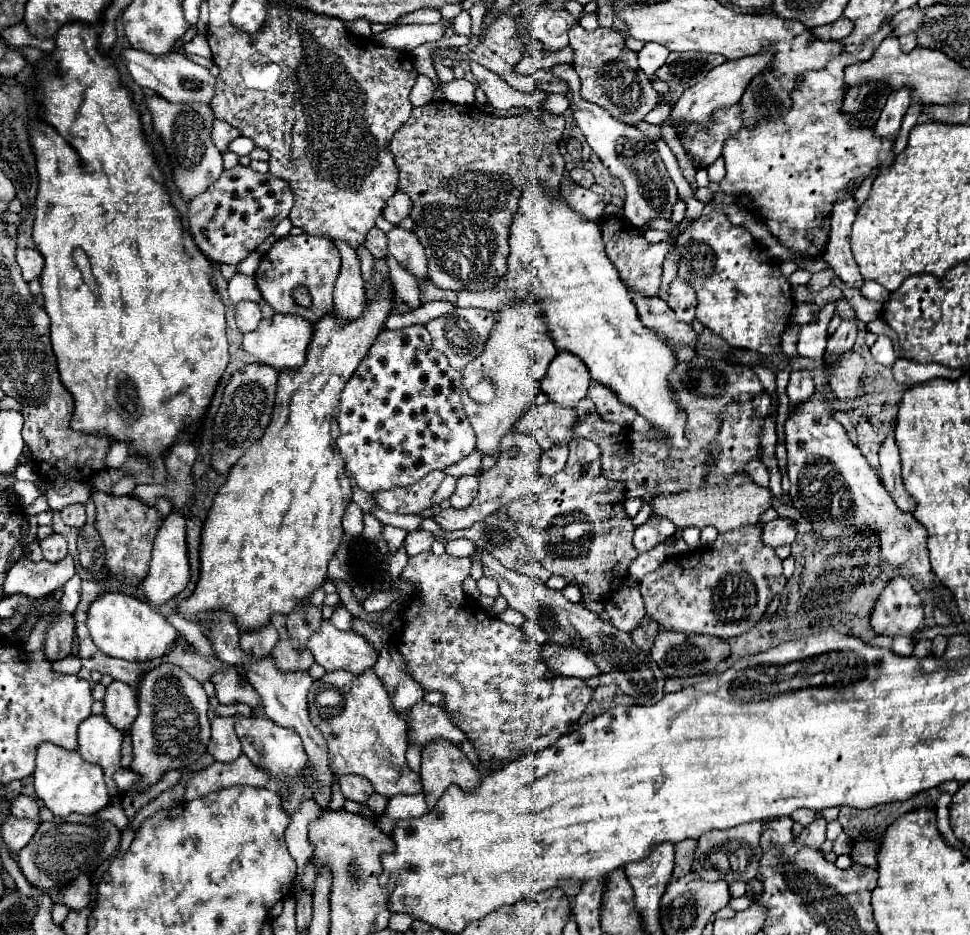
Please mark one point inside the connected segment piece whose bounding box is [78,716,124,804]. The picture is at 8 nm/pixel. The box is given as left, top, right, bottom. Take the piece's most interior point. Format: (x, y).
(99, 742)

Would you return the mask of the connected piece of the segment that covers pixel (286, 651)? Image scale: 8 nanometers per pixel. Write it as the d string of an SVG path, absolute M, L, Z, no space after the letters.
M302 600L290 614L272 614L270 622L280 634L272 650L276 666L280 670L308 670L314 658L306 648L306 642L316 630L320 630L322 608Z

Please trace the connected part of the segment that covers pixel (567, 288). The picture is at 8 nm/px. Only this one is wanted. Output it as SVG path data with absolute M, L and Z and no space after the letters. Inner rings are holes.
M538 180L526 186L518 202L518 212L514 214L514 220L510 226L508 274L500 280L496 290L488 290L488 292L462 290L458 294L456 306L458 308L484 308L496 314L506 304L528 298L530 292L542 304L542 316L550 328L550 336L558 350L572 352L574 356L578 356L586 364L592 380L602 382L604 386L608 386L610 390L618 394L620 402L636 408L646 420L652 422L654 428L666 434L666 440L670 446L674 448L688 446L688 440L684 438L684 426L686 426L684 412L680 412L680 408L676 406L672 392L668 390L668 384L666 384L668 374L676 366L672 348L664 340L656 338L652 330L642 326L628 288L624 286L616 266L608 260L604 252L600 224L574 212L562 194L558 194L556 198L550 196Z

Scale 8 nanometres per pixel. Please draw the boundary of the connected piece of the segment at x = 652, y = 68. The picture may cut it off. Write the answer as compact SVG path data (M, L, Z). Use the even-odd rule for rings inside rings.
M648 42L648 44L638 52L640 70L642 70L646 76L654 76L654 72L656 72L660 66L664 66L668 54L670 54L670 50L668 50L666 46Z

